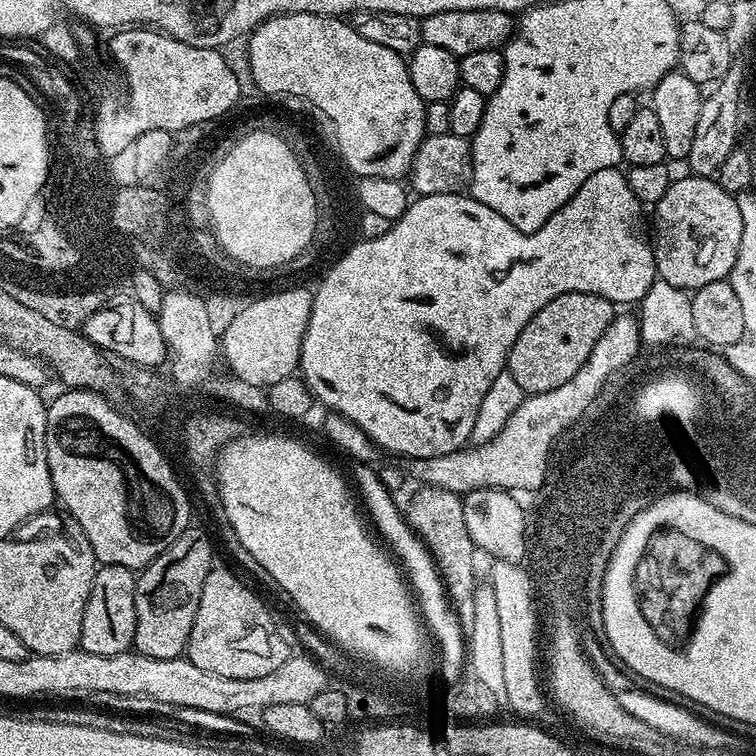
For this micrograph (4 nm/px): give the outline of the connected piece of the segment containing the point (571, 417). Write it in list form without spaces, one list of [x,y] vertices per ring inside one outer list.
[[[618,314],[612,320],[598,340],[598,346],[590,354],[590,358],[558,390],[546,390],[546,394],[537,396],[528,394],[515,413],[509,418],[502,433],[491,443],[477,443],[465,446],[454,454],[442,454],[438,458],[399,457],[398,464],[408,476],[413,476],[420,486],[442,488],[457,494],[467,494],[479,488],[502,488],[515,490],[517,493],[528,492],[531,488],[543,489],[550,471],[550,457],[557,447],[558,441],[573,426],[584,419],[584,411],[595,405],[604,383],[615,372],[620,372],[642,347],[641,323],[635,315]]]

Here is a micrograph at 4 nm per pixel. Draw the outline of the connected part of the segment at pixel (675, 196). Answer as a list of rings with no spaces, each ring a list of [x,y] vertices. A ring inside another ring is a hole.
[[[684,174],[684,177],[673,179],[671,186],[666,190],[666,194],[662,194],[660,201],[654,205],[656,212],[656,232],[654,228],[654,251],[656,254],[656,275],[659,279],[665,280],[671,286],[676,286],[685,290],[695,290],[702,288],[712,282],[719,280],[728,280],[732,274],[732,267],[738,258],[740,247],[742,246],[742,214],[738,210],[738,202],[736,196],[731,192],[727,192],[721,186],[719,179],[709,178],[707,176],[694,176]]]

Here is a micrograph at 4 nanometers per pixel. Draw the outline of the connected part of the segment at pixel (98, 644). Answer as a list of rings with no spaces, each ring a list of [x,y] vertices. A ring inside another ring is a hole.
[[[106,564],[96,569],[94,586],[82,614],[82,630],[79,647],[90,654],[122,654],[133,647],[132,639],[136,633],[136,593],[137,573],[126,566]]]

